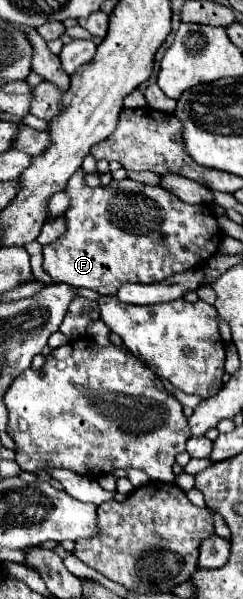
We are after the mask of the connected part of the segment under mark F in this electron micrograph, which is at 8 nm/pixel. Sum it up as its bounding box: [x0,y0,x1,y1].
[42,172,222,294]

